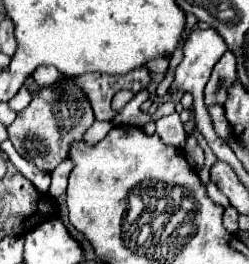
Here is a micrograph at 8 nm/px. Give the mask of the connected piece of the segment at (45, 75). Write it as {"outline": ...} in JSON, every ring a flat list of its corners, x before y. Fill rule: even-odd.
{"outline":[[40,68,40,70,34,70,32,78,40,84,40,86,46,86,46,84,56,84,58,80,62,80,62,74,56,70,56,68]]}

